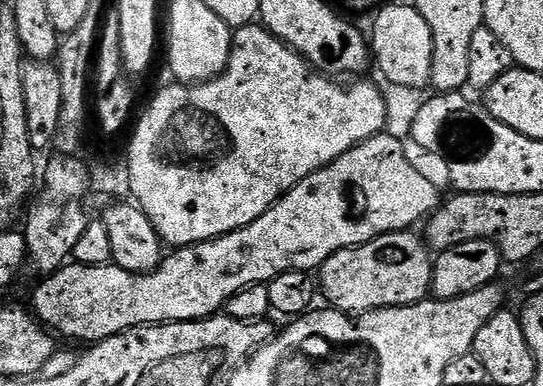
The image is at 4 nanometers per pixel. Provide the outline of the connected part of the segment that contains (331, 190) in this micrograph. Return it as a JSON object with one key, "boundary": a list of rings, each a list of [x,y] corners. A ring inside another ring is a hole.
{"boundary":[[[384,131],[378,133],[375,137],[361,142],[357,147],[345,151],[333,163],[321,167],[313,175],[309,175],[301,183],[297,183],[290,189],[283,198],[277,202],[265,215],[261,215],[253,223],[249,223],[244,229],[238,229],[232,233],[226,233],[224,237],[217,237],[214,241],[202,241],[196,245],[185,245],[174,250],[172,255],[164,256],[162,265],[154,269],[152,273],[130,273],[125,271],[119,265],[108,263],[105,265],[81,265],[78,263],[68,263],[61,269],[56,269],[54,273],[44,276],[43,282],[35,289],[35,309],[34,316],[40,325],[48,330],[54,331],[60,338],[72,337],[75,341],[87,341],[94,343],[103,341],[107,337],[112,337],[118,333],[124,333],[126,329],[135,329],[139,325],[165,325],[168,321],[201,321],[204,317],[214,317],[226,306],[227,301],[233,295],[237,295],[241,290],[249,288],[250,285],[266,285],[277,275],[285,271],[301,269],[304,271],[315,271],[322,267],[328,259],[337,251],[342,249],[355,249],[358,245],[364,245],[373,240],[374,237],[380,237],[386,233],[402,233],[415,227],[415,224],[422,222],[424,218],[435,212],[441,204],[439,189],[422,173],[421,170],[415,169],[413,162],[407,158],[407,153],[403,150],[403,145],[395,137],[390,137],[390,132]]]}

